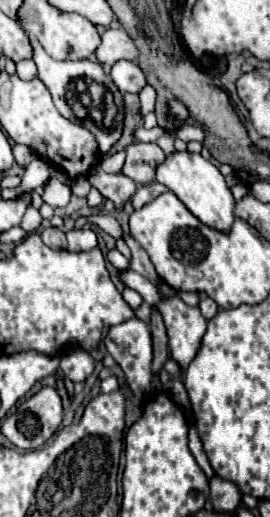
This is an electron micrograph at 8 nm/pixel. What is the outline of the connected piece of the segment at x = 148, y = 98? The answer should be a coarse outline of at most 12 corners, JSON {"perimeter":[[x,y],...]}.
{"perimeter":[[148,84],[140,92],[142,114],[154,110],[156,90]]}

